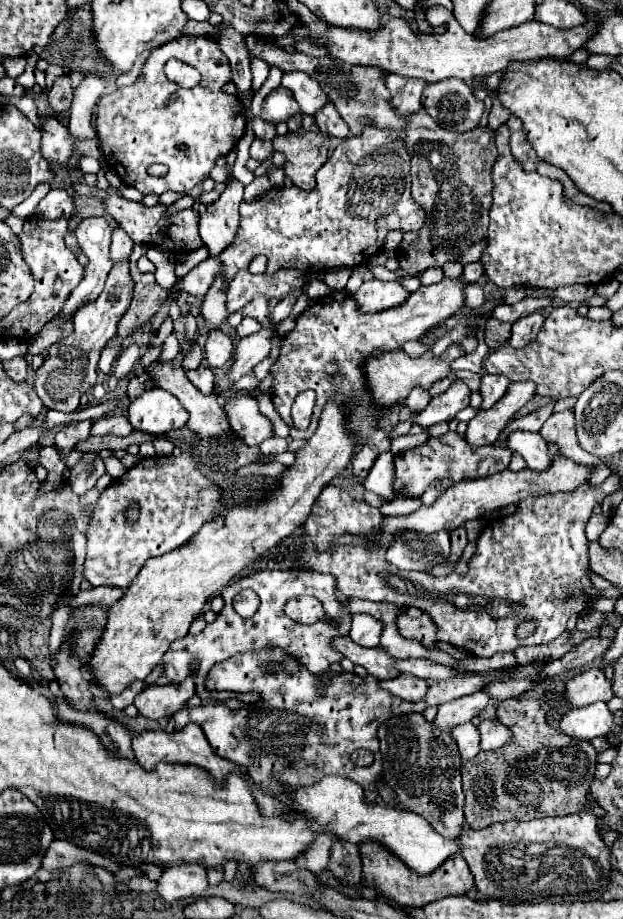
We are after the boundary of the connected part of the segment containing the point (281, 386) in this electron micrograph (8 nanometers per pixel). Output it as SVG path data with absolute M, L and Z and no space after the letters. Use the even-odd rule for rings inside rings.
M444 277L440 283L420 287L404 301L404 305L396 305L396 309L384 309L384 313L364 313L348 291L340 291L336 295L330 295L330 299L320 299L316 301L316 305L308 307L296 319L296 327L286 337L282 337L280 355L270 367L272 403L284 423L292 429L292 439L306 439L306 429L294 429L290 415L290 407L298 393L306 389L316 391L316 413L310 421L312 429L316 429L320 413L328 401L342 405L344 399L350 399L352 403L346 407L346 429L356 439L358 451L352 459L352 471L356 481L362 483L374 459L390 449L390 437L386 431L382 431L382 417L386 413L386 407L374 403L366 375L362 373L364 363L374 355L402 349L406 341L420 341L434 327L462 313L464 287L468 285L470 283L464 279Z

